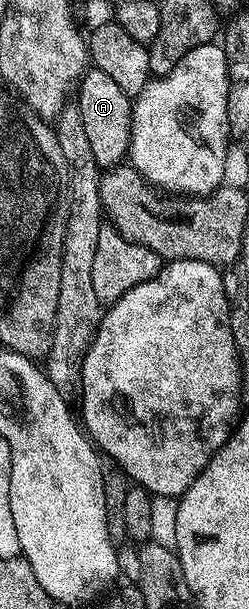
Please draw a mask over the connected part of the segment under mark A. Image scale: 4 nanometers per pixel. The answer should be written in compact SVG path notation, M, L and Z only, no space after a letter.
M90 66L83 73L82 79L76 87L76 107L79 110L80 120L84 124L85 133L88 134L89 145L92 146L93 157L102 170L117 168L127 159L130 151L130 136L134 109L132 98L116 86L104 70Z

